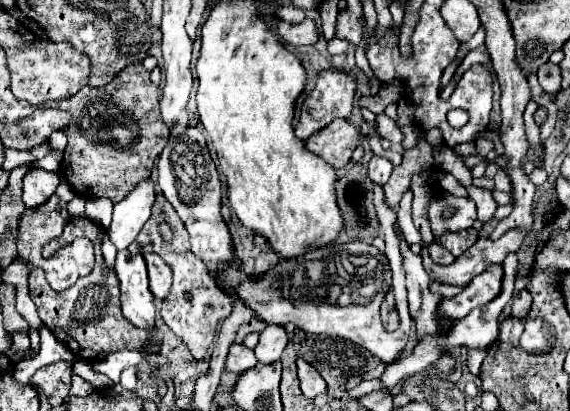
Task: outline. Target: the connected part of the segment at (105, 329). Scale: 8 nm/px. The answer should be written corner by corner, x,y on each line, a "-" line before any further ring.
71,218
67,222
63,234
43,246
43,256
53,256
59,248
63,248
65,244
73,242
79,236
85,236
93,242
93,246
95,246
95,268
89,276
75,282
75,286
71,286
69,290
63,290
63,292
51,290
41,268
33,268
29,274
31,300
37,306
41,322
47,324
47,328
71,352
75,352
75,356
89,360
89,362
97,362
101,358
105,360
109,354
125,350
125,348
129,348
129,350
139,348
143,344
143,340
147,340
147,332
139,332
139,328
131,328
131,324
127,324
127,320
123,320
121,302
119,302
119,296
121,296
119,280
117,280
115,270
105,264
105,258
101,254
103,234
105,234
103,226
95,224
89,218

